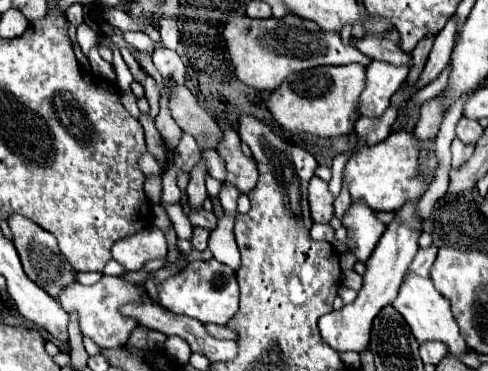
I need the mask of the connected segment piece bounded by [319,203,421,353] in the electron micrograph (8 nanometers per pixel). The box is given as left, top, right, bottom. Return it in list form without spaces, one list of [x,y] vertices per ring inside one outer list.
[[[407,203],[403,209],[397,211],[397,219],[387,225],[377,247],[373,249],[371,257],[365,263],[367,265],[367,271],[363,275],[365,283],[363,283],[363,289],[359,291],[357,299],[353,303],[345,305],[343,309],[331,311],[319,319],[319,331],[321,331],[323,341],[331,349],[335,349],[337,353],[345,353],[345,351],[361,353],[361,351],[365,351],[369,345],[369,333],[371,333],[371,323],[373,323],[375,315],[385,305],[393,303],[395,295],[399,293],[399,287],[403,283],[403,275],[405,275],[407,267],[411,265],[411,259],[419,251],[415,229],[421,227],[421,221],[415,217],[415,209],[417,209],[415,203]]]

